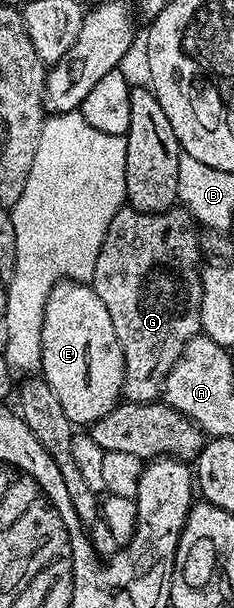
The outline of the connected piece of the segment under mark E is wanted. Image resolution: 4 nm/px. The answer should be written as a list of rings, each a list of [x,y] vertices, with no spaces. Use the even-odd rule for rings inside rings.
[[[62,280],[52,288],[48,296],[48,304],[44,308],[44,328],[42,329],[41,377],[52,392],[60,399],[64,407],[64,416],[75,427],[86,428],[91,422],[100,420],[100,416],[108,416],[123,397],[124,384],[124,352],[120,348],[120,340],[116,336],[116,328],[112,324],[112,316],[108,316],[108,308],[100,296],[96,296],[93,285],[86,286],[82,280]]]

